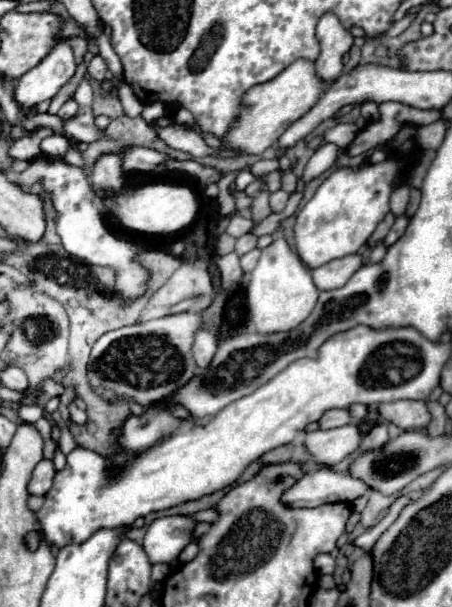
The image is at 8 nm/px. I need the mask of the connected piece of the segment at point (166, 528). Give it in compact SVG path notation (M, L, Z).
M186 515L156 519L144 537L144 551L152 563L172 563L180 551L192 541L196 521Z

